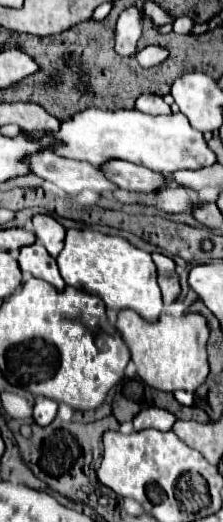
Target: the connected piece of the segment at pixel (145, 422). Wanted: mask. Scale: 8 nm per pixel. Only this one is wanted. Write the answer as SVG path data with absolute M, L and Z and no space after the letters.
M145 408L133 418L135 430L157 428L161 432L167 432L167 430L171 430L173 422L175 422L175 416L167 410L161 410L161 408Z

